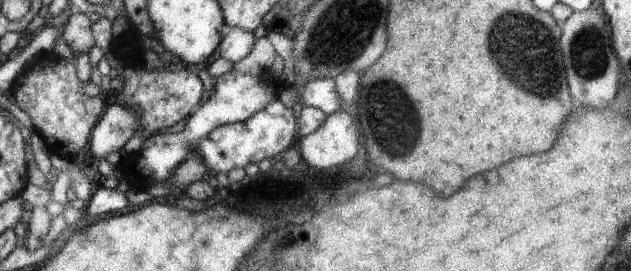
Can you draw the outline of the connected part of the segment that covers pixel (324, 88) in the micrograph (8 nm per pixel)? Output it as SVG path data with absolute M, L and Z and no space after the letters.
M310 78L299 92L298 106L315 107L327 115L339 111L339 96L335 92L334 78Z

